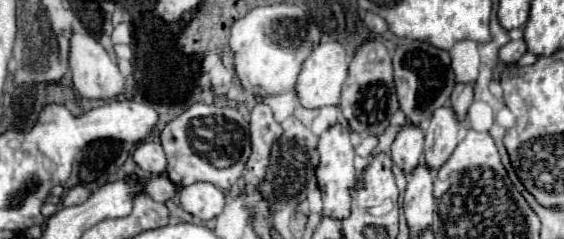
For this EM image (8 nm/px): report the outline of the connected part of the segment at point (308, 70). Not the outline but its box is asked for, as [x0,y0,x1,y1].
[295,40,349,108]

